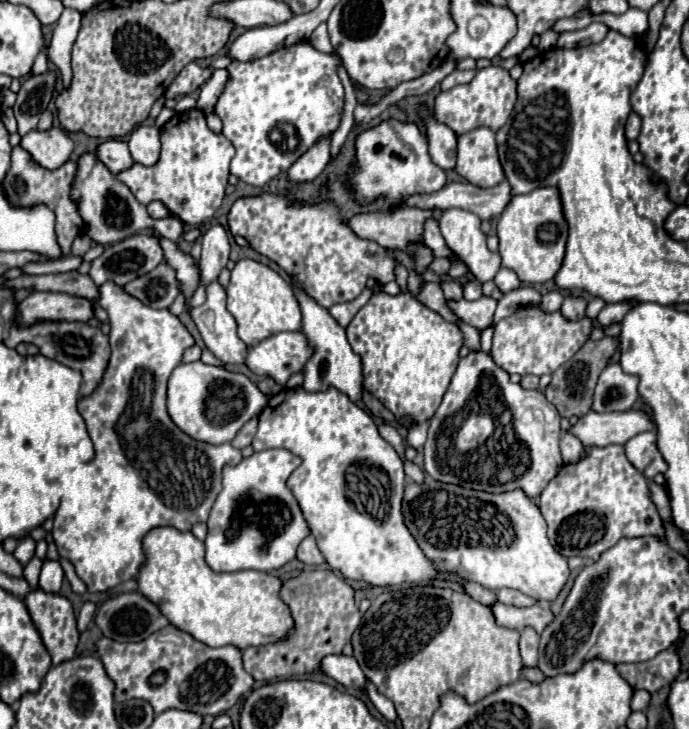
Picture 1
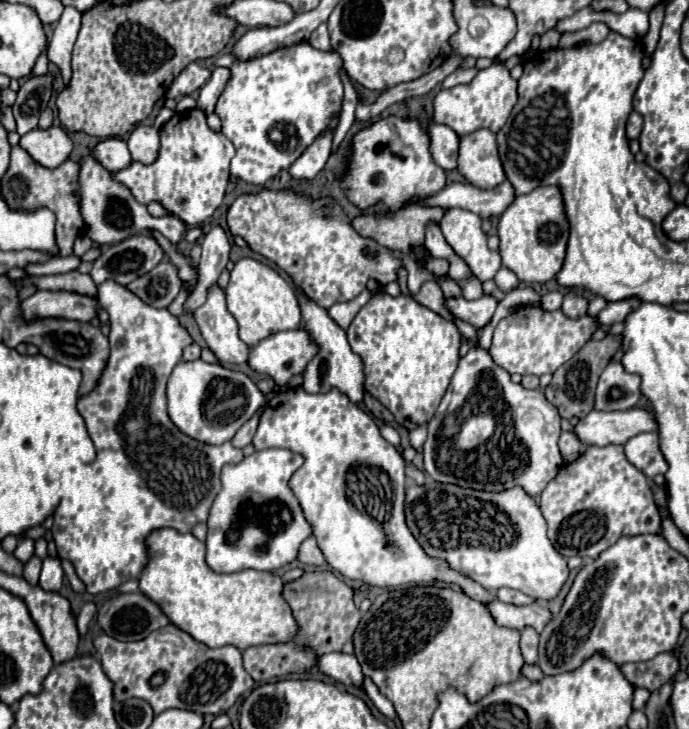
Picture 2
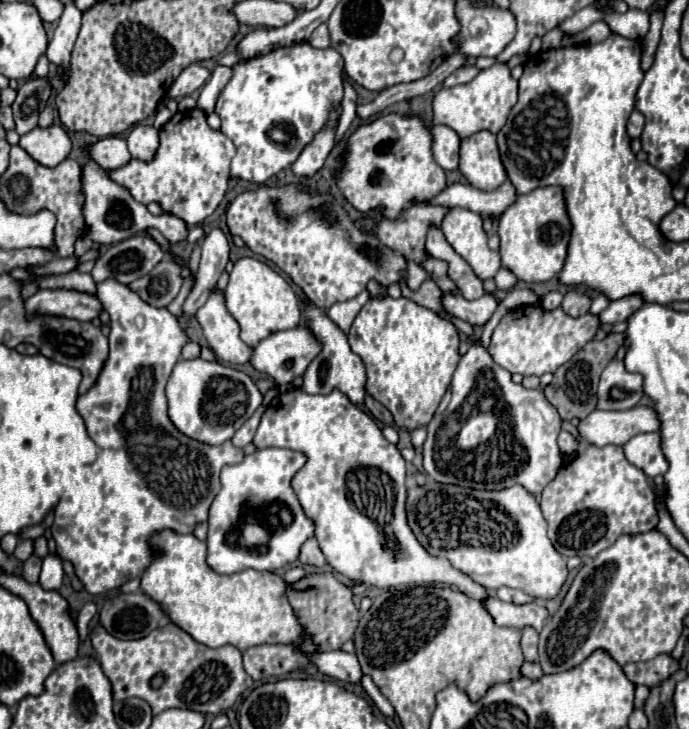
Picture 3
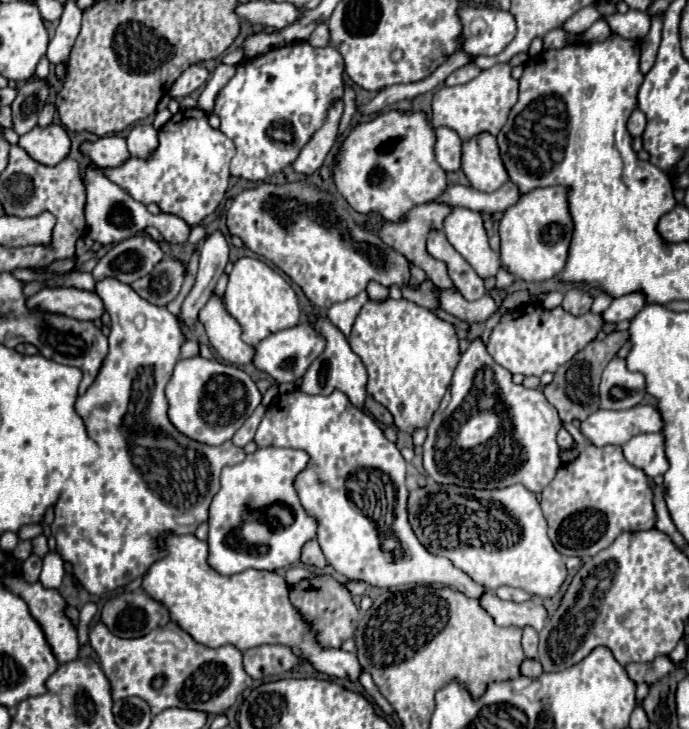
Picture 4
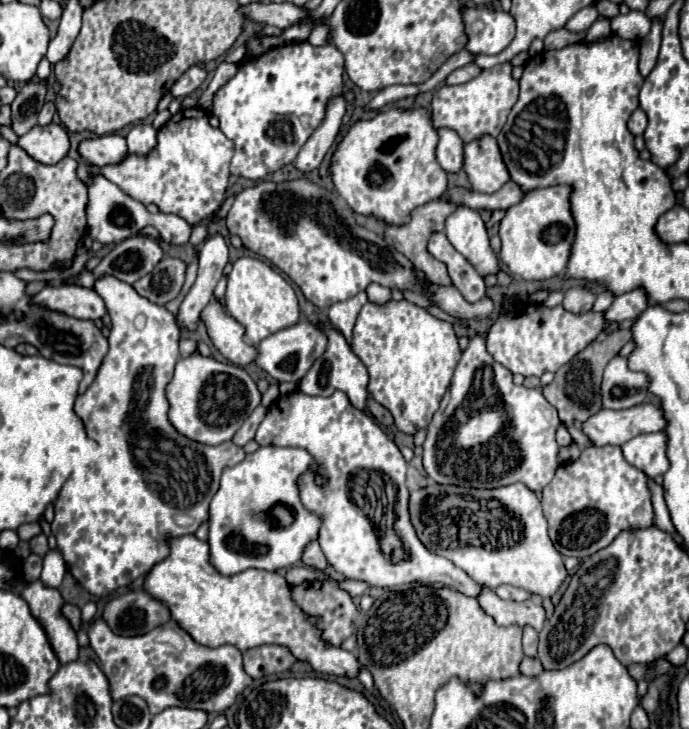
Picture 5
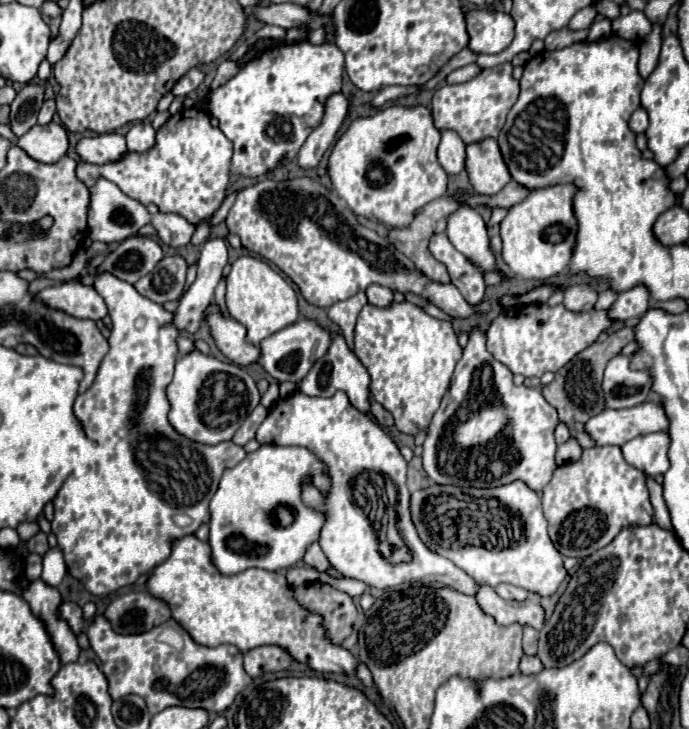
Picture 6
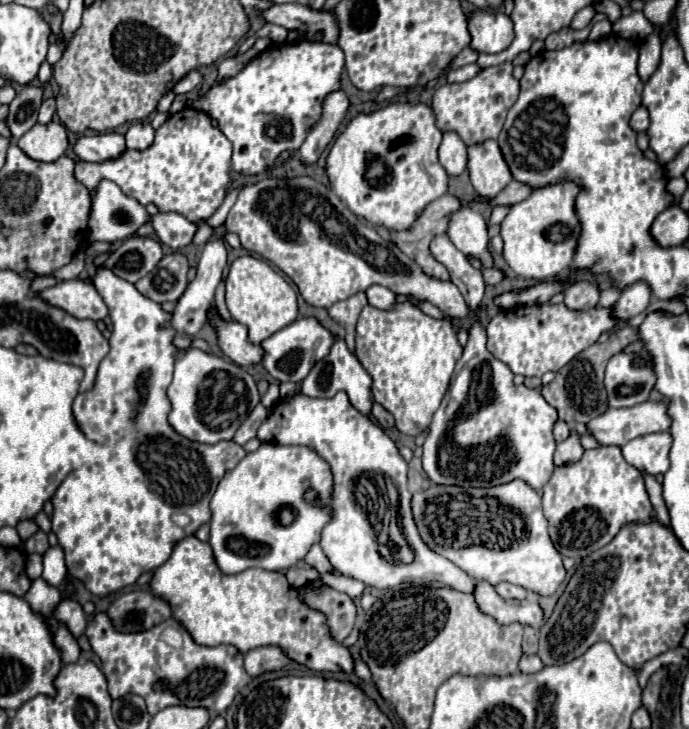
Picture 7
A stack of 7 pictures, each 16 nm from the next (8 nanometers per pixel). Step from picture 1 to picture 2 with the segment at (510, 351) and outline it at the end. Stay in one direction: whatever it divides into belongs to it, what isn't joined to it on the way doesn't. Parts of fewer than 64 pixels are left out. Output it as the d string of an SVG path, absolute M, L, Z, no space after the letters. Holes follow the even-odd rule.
M522 306L498 322L494 330L490 356L498 366L508 370L510 374L552 374L590 340L594 330L596 318L582 316L580 320L568 320L568 316L564 316L562 310L544 312L540 306Z

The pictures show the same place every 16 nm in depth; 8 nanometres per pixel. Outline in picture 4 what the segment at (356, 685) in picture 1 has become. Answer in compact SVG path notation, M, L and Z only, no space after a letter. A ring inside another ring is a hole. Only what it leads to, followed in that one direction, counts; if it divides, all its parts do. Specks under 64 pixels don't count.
M162 534L158 544L166 546L168 552L146 570L142 576L142 590L164 604L172 622L186 630L196 642L210 648L232 644L242 652L260 644L286 644L292 646L296 654L308 658L322 674L342 680L348 678L352 682L360 678L362 668L354 654L344 650L324 652L322 646L316 644L314 634L300 620L300 614L288 600L286 580L276 572L250 568L240 574L222 576L208 566L208 544L194 534Z

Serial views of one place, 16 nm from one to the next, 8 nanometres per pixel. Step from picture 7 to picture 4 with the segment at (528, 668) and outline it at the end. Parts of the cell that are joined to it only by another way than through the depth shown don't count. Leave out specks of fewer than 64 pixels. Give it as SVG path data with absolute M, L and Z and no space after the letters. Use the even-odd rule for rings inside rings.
M524 660L520 672L528 678L538 678L542 674L542 668L540 668L540 662L538 660Z

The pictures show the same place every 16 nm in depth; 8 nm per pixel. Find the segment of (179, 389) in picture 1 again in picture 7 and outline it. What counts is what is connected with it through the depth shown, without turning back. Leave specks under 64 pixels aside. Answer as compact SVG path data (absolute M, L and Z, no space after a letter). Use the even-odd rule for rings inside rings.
M198 348L188 350L176 360L174 378L168 386L168 398L172 404L168 422L172 428L184 438L204 444L232 440L250 410L260 402L256 382L244 368Z

